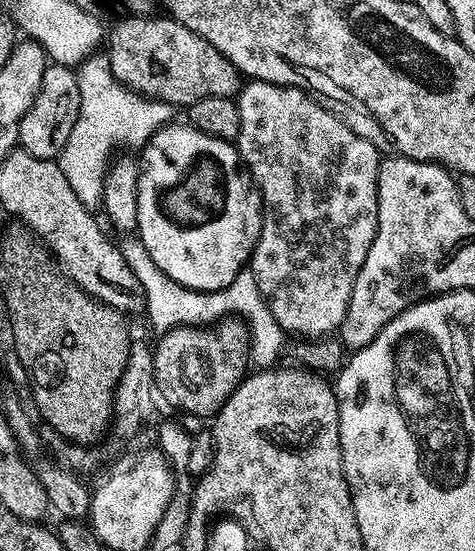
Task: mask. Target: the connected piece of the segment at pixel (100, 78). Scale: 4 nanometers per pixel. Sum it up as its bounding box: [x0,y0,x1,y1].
[58,53,176,209]

